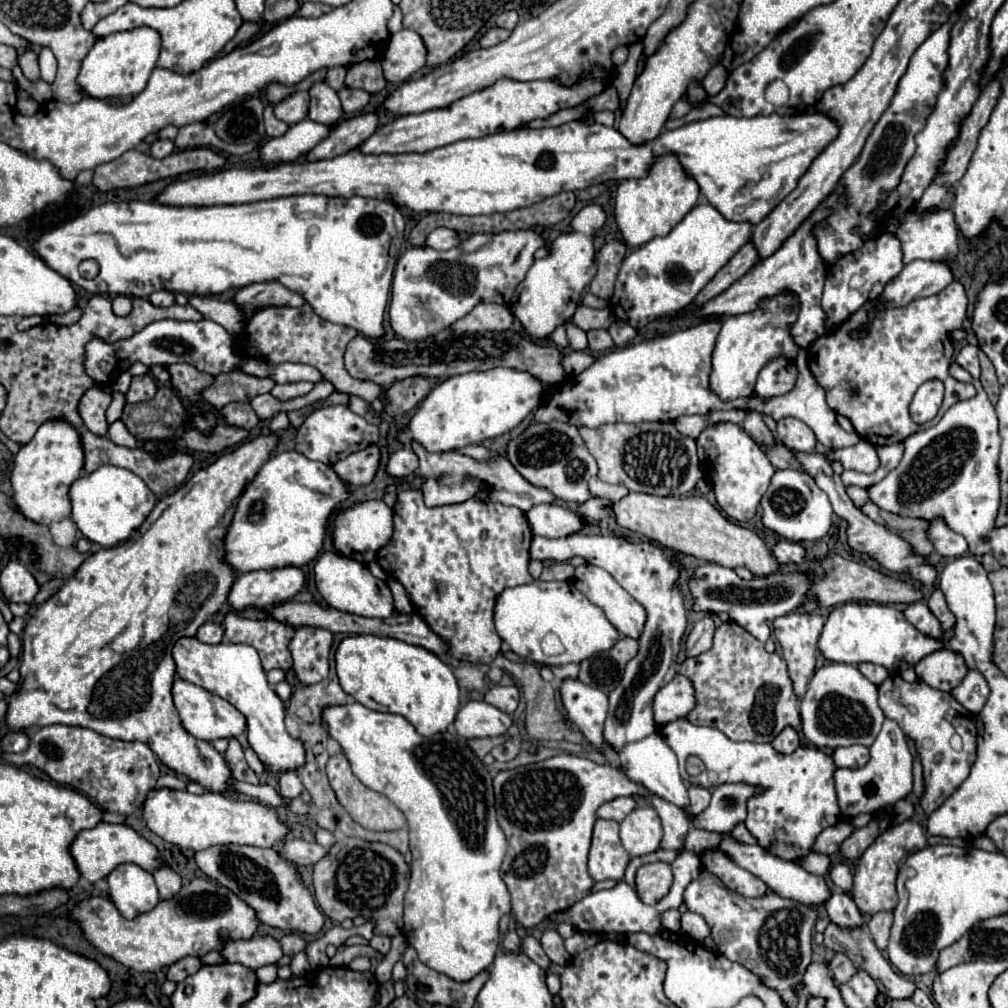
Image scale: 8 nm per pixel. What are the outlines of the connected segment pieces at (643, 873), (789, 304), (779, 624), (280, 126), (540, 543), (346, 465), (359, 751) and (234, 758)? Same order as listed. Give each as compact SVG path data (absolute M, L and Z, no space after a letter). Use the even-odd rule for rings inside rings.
M655 862L655 864L645 864L637 870L635 874L635 886L637 886L637 896L645 904L655 904L659 902L671 888L673 874L671 866L665 862Z
M783 292L777 296L763 298L759 308L747 314L727 316L723 320L715 350L713 350L713 372L711 372L711 390L723 400L743 398L753 392L759 370L773 358L795 360L799 346L795 344L789 328L797 320L799 302L793 292Z
M789 612L785 616L779 616L773 622L775 638L779 640L783 648L783 658L789 668L789 678L793 682L793 692L797 698L801 698L807 690L807 682L811 680L815 672L815 658L817 658L817 638L819 630L823 628L823 616L819 614L803 614L803 612Z
M273 106L265 107L265 132L269 138L273 138L273 136L279 136L279 134L283 134L285 130L287 130L289 126L285 124L285 122L281 122L281 120L277 120L275 118L273 112Z
M571 534L565 538L533 536L531 542L533 560L565 562L573 556L583 556L587 564L605 568L647 612L643 634L639 636L639 652L625 666L621 682L609 692L609 714L605 720L605 740L615 750L621 750L629 742L637 742L659 728L653 720L653 698L675 674L675 654L679 640L687 628L683 596L679 590L677 550L653 544L653 542L629 542L627 538L613 534Z
M371 444L365 450L349 454L345 460L335 462L333 470L351 486L363 486L375 478L375 472L379 468L379 460L381 460L379 446Z
M357 702L323 710L323 722L327 722L331 738L343 746L353 774L367 788L387 796L407 818L409 848L413 854L403 916L403 936L407 944L413 946L419 960L433 970L457 982L471 980L493 964L499 948L499 920L511 912L509 890L499 874L507 852L507 838L497 824L493 786L485 764L467 746L467 740L451 728L433 736L421 736L403 716L373 712Z
M231 738L229 740L229 748L225 752L225 758L229 762L229 768L231 768L231 774L233 774L235 780L243 780L243 782L257 784L257 774L247 766L245 756L243 756L243 748L237 742L237 738Z

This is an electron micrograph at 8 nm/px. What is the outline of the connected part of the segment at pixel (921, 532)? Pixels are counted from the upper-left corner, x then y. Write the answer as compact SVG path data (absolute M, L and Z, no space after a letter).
M867 500L859 510L865 516L869 516L871 520L885 524L891 532L895 532L895 534L903 536L907 542L911 542L915 554L929 556L933 552L933 546L927 540L927 522L925 520L915 520L915 518L905 518L905 516L899 516L899 514L885 512L877 504L873 504L871 500Z

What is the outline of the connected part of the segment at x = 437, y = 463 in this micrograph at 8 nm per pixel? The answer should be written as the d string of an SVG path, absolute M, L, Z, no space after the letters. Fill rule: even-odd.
M411 444L415 454L419 456L419 472L421 476L427 478L427 482L423 484L423 496L425 496L425 506L435 508L435 506L445 506L445 504L457 504L457 502L465 502L469 498L473 498L483 484L487 484L489 492L491 492L491 502L501 502L507 506L517 506L519 510L527 512L537 504L551 504L557 498L553 496L553 492L545 490L545 488L537 488L533 484L529 484L513 466L507 458L499 458L493 462L475 462L469 456L457 454L457 452L427 452L421 444ZM437 476L441 476L441 482L437 482Z

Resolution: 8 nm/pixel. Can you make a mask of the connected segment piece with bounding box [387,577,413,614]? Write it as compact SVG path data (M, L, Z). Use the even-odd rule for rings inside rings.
M392 577L387 581L387 584L393 594L394 606L397 608L397 612L401 614L411 614L413 612L413 604L407 596L407 590L403 588L403 584Z

